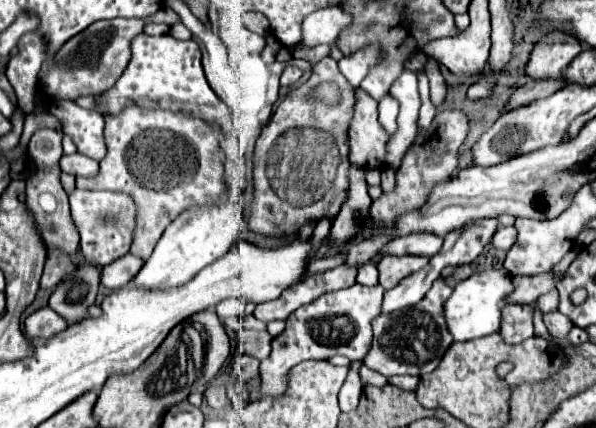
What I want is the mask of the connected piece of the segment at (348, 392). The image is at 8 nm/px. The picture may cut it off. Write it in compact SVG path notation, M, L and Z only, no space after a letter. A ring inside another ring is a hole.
M351 362L351 368L349 368L349 376L339 392L339 406L341 406L341 412L351 412L355 410L355 406L359 404L359 394L361 394L361 376L359 376L359 368L363 366L363 362Z

